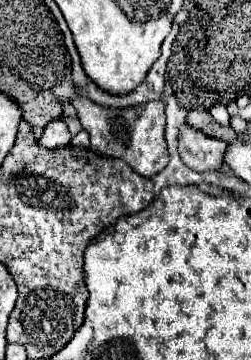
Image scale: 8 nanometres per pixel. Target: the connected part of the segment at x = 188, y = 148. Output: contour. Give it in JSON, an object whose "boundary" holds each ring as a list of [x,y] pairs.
{"boundary":[[[180,125],[178,133],[178,153],[182,155],[184,165],[190,165],[194,171],[216,171],[220,169],[222,151],[228,143],[206,137],[202,131],[194,129],[192,125]]]}

